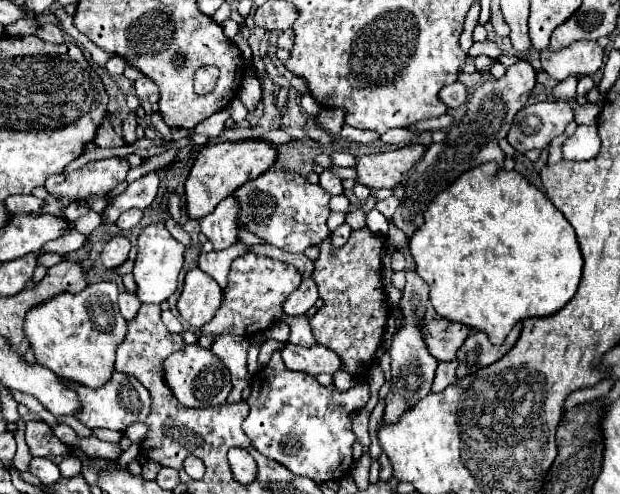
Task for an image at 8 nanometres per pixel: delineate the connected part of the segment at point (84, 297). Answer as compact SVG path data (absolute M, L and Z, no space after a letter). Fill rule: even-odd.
M114 282L88 284L80 294L56 294L48 302L36 304L28 310L24 322L24 336L30 342L34 358L38 364L50 368L56 376L80 382L84 386L102 386L114 368L114 350L126 336L126 320L118 310L118 286Z

